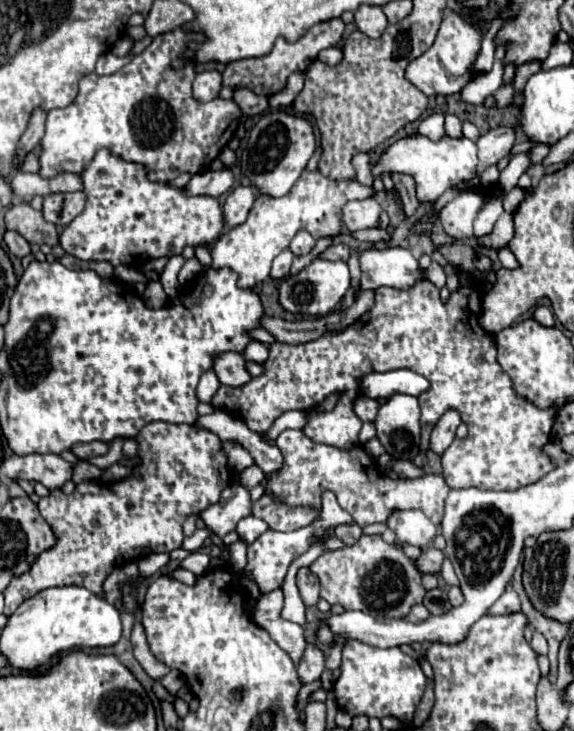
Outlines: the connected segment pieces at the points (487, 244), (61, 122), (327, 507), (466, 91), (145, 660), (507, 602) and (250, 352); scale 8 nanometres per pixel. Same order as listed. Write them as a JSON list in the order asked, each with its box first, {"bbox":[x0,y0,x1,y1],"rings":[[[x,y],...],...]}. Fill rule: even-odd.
[{"bbox":[477,213,513,249],"rings":[[[503,213],[497,219],[493,231],[489,235],[479,237],[477,241],[479,241],[479,247],[485,247],[485,249],[501,249],[511,241],[511,237],[513,237],[513,215]]]},{"bbox":[37,29,241,183],"rings":[[[173,29],[173,31],[169,31],[169,33],[157,35],[157,37],[151,41],[151,45],[149,45],[143,53],[135,55],[135,57],[133,57],[123,69],[119,69],[117,73],[105,75],[105,77],[99,77],[99,75],[91,73],[91,75],[83,77],[81,83],[79,83],[79,95],[77,95],[75,103],[69,105],[69,107],[63,107],[63,109],[53,109],[53,111],[47,113],[47,127],[45,127],[45,135],[43,135],[43,139],[41,139],[41,155],[39,155],[39,171],[37,171],[37,173],[39,173],[43,179],[51,179],[51,177],[59,175],[61,171],[65,171],[65,173],[77,173],[77,175],[79,175],[79,173],[83,173],[83,169],[93,161],[93,157],[95,157],[95,153],[97,153],[99,149],[109,149],[111,155],[117,155],[117,157],[121,157],[121,159],[125,159],[125,161],[129,161],[129,163],[141,163],[141,165],[149,171],[149,179],[159,181],[159,183],[173,181],[173,179],[175,179],[177,175],[181,175],[181,173],[191,173],[191,175],[195,175],[195,173],[205,171],[205,169],[219,157],[221,149],[223,149],[223,147],[231,141],[231,137],[235,135],[237,125],[239,125],[239,115],[241,115],[241,111],[239,111],[239,107],[237,107],[233,101],[223,101],[223,99],[215,99],[215,101],[209,101],[209,103],[199,103],[199,101],[195,101],[193,95],[191,95],[191,83],[193,83],[193,79],[195,79],[195,65],[185,65],[185,67],[181,67],[181,69],[171,69],[171,61],[173,61],[173,59],[177,59],[177,57],[181,57],[181,55],[185,55],[185,57],[189,57],[189,59],[193,57],[193,53],[187,49],[187,41],[191,41],[191,39],[201,41],[203,37],[201,37],[201,35],[187,35],[187,33],[183,33],[181,29]]]},{"bbox":[245,493,353,593],"rings":[[[325,493],[323,495],[323,511],[321,511],[321,519],[303,527],[303,529],[297,529],[297,531],[289,531],[289,533],[281,533],[281,531],[273,531],[273,529],[267,529],[255,543],[249,545],[247,549],[247,557],[249,557],[249,563],[245,567],[245,573],[251,575],[261,593],[269,593],[273,589],[279,589],[283,585],[283,579],[285,579],[285,573],[287,573],[287,567],[293,559],[297,559],[301,553],[305,553],[311,545],[313,545],[313,537],[321,537],[331,525],[349,525],[353,523],[353,517],[339,507],[337,499],[333,493]]]},{"bbox":[461,45,507,105],"rings":[[[499,45],[495,49],[495,63],[493,69],[487,75],[477,77],[473,83],[467,83],[461,91],[461,97],[465,103],[473,103],[473,105],[483,105],[485,97],[491,95],[493,91],[497,91],[499,87],[499,77],[503,77],[503,57],[505,57],[507,45]]]},{"bbox":[131,621,169,679],"rings":[[[139,621],[133,625],[133,631],[131,631],[131,643],[133,643],[135,659],[141,663],[141,667],[147,671],[149,677],[161,679],[163,675],[169,673],[169,667],[163,665],[161,661],[157,661],[155,655],[149,651],[147,637],[145,637],[145,629],[143,629],[143,625],[141,625]]]},{"bbox":[489,589,521,615],"rings":[[[507,589],[497,603],[493,603],[493,607],[489,607],[489,615],[509,615],[509,613],[517,613],[521,609],[519,605],[519,597],[513,589]]]},{"bbox":[241,341,269,363],"rings":[[[249,341],[249,347],[245,347],[245,351],[241,353],[243,355],[243,359],[245,361],[255,361],[255,363],[263,363],[265,359],[267,359],[267,355],[269,355],[269,349],[263,345],[263,343],[259,343],[259,341]]]}]

